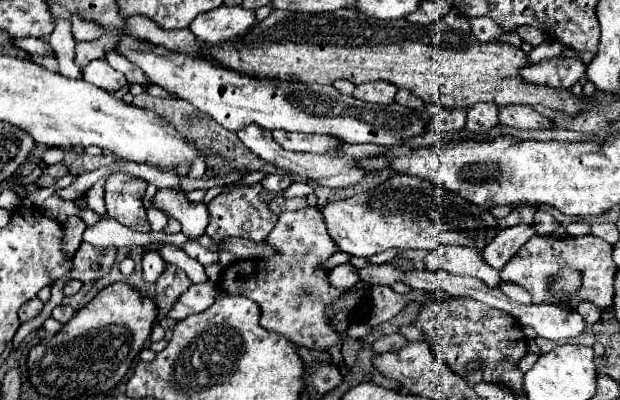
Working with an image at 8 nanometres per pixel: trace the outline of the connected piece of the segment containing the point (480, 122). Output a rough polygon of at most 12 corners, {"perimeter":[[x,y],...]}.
{"perimeter":[[478,102],[466,114],[466,128],[486,132],[498,124],[500,106]]}

